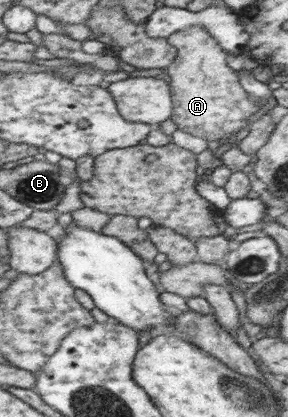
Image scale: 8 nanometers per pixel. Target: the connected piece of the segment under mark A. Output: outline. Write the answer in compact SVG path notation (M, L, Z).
M190 26L186 30L176 30L166 37L168 43L177 51L171 66L166 68L168 84L171 84L172 96L175 97L175 114L172 115L172 122L178 130L188 132L192 136L200 136L206 140L227 139L228 134L234 134L238 130L250 125L250 116L259 108L258 101L251 98L251 95L238 84L236 74L232 68L226 66L224 52L218 48L218 42L202 26Z

